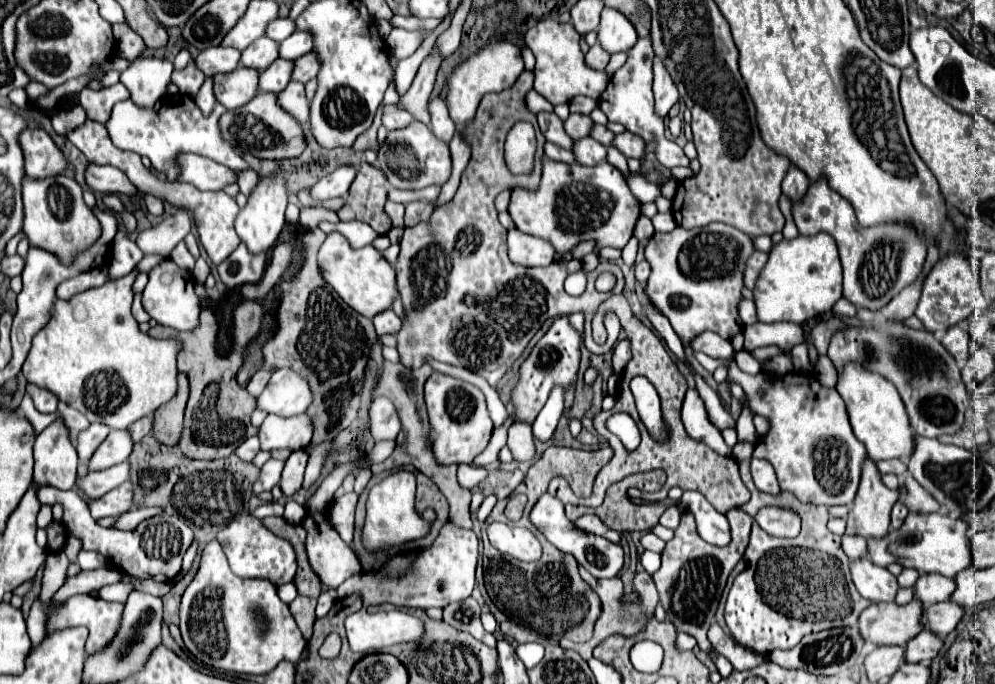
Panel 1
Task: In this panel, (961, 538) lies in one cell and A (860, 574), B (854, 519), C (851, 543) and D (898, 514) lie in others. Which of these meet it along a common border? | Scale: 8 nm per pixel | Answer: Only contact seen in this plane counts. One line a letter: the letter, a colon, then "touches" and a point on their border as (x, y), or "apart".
A: touches (875, 563)
B: touches (879, 538)
C: touches (867, 548)
D: touches (902, 524)

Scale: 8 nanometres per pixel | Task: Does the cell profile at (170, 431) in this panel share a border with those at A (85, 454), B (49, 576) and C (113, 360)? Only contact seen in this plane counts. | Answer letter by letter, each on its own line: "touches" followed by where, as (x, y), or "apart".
A: apart
B: apart
C: touches (173, 397)

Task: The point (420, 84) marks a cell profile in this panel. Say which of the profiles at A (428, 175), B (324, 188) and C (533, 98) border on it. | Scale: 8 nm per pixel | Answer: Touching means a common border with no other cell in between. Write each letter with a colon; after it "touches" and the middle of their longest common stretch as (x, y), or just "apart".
A: touches (421, 123)
B: apart
C: apart

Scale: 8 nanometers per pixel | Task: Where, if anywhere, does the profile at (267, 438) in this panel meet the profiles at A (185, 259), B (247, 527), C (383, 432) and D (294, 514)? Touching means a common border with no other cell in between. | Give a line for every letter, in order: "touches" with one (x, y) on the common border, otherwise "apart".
A: apart
B: apart
C: apart
D: apart

